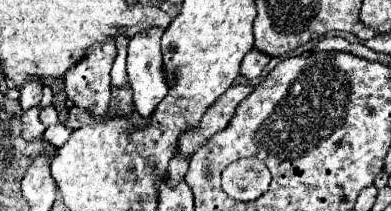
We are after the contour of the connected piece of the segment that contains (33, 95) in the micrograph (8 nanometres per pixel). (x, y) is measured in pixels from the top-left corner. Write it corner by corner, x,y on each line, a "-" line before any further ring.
27,79
23,89
21,89
21,97
19,103
23,107
23,111
31,109
31,107
39,107
41,103
41,83
39,79

